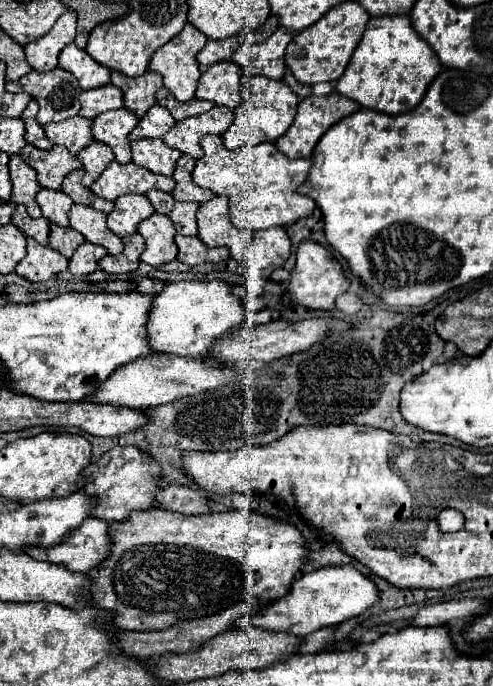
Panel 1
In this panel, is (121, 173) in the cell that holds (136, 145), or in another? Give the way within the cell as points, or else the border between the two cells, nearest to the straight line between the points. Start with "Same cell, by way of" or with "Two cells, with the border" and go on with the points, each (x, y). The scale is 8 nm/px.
Two cells, with the border (132, 161), (147, 170), (151, 170), (155, 174), (172, 176)

